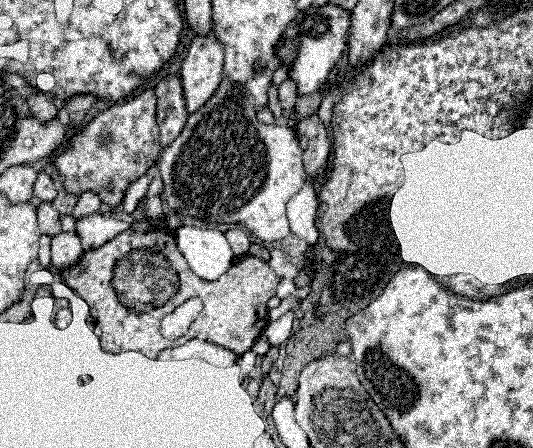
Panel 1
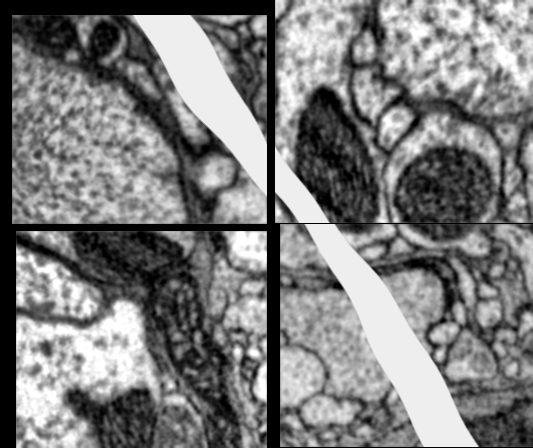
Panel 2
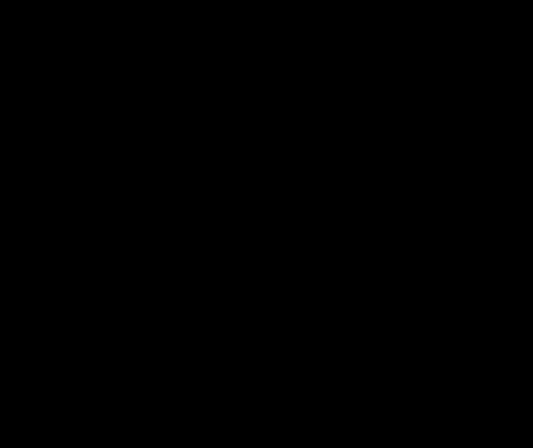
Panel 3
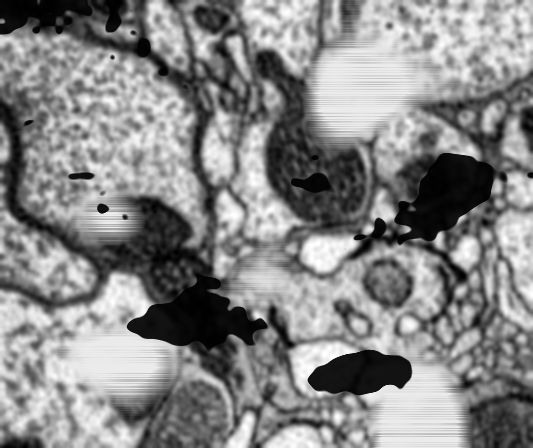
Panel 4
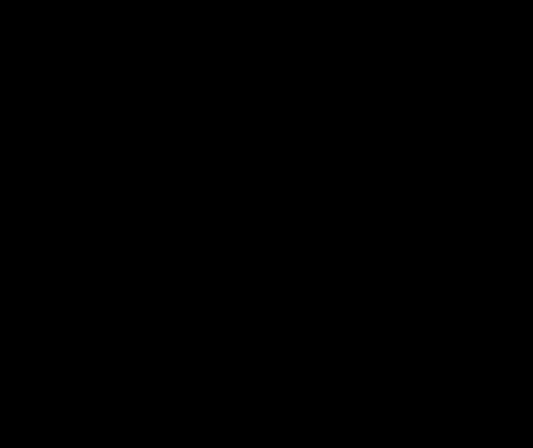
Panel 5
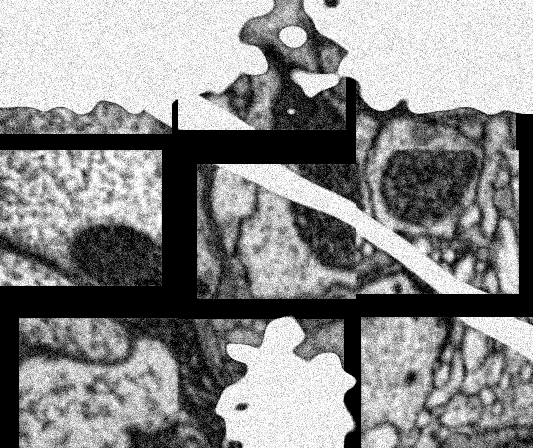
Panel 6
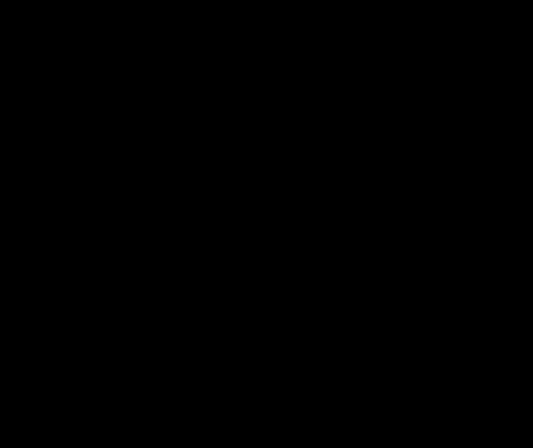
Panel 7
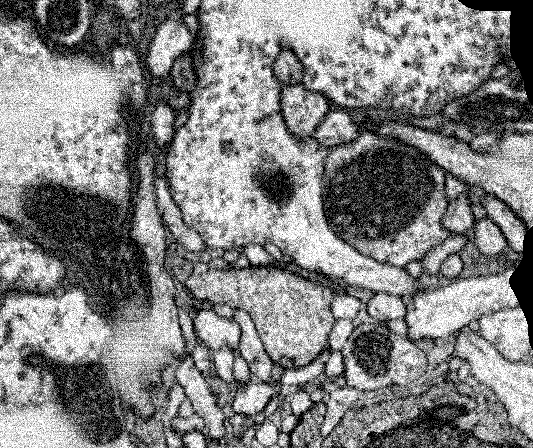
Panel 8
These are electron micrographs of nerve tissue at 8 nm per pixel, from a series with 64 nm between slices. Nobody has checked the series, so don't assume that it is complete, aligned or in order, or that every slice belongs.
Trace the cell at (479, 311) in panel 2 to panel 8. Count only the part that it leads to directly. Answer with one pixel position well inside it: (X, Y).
(384, 307)

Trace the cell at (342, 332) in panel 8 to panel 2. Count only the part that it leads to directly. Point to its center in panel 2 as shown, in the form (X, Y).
(444, 332)

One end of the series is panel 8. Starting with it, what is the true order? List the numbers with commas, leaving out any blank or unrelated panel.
8, 2, 6, 4, 1

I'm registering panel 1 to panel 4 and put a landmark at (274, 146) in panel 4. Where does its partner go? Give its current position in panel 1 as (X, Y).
(258, 146)

